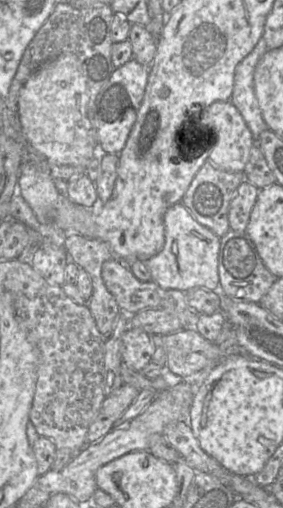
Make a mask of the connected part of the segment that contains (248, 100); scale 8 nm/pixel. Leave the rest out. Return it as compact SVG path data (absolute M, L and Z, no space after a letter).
M262 37L253 51L237 65L230 99L255 139L267 129L254 89L254 71L267 50L266 41Z

